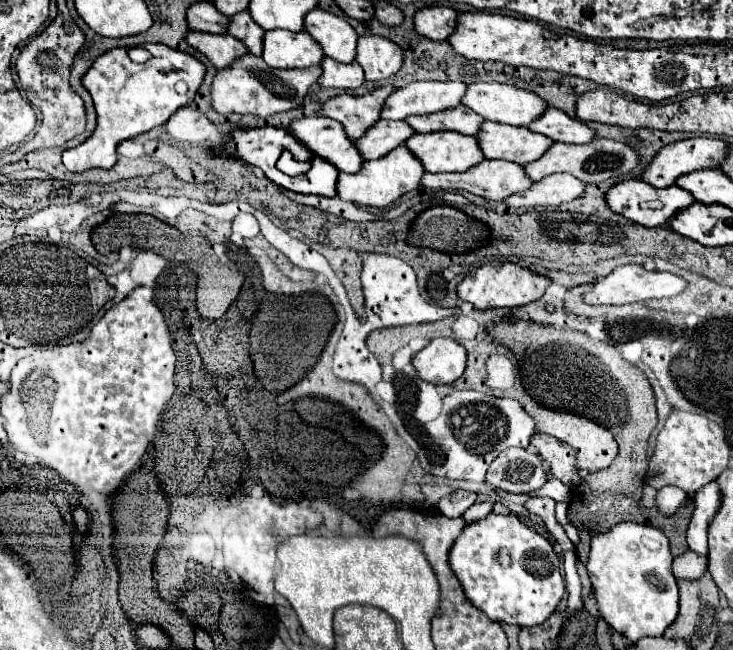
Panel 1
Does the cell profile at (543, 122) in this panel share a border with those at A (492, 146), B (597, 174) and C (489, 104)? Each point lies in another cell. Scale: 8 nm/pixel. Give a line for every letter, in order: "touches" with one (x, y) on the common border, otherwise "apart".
A: touches (540, 134)
B: touches (575, 143)
C: touches (536, 118)

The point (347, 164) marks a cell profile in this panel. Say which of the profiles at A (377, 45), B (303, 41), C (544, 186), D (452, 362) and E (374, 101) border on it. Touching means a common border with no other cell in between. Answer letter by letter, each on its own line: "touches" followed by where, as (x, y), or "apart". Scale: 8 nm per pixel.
A: apart
B: apart
C: apart
D: apart
E: touches (337, 122)

